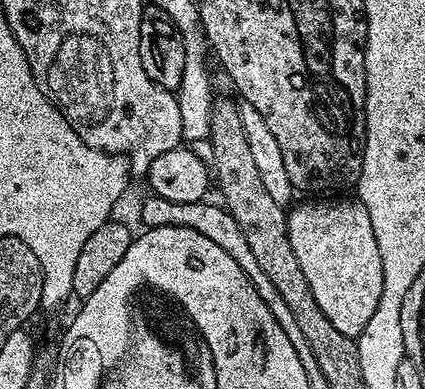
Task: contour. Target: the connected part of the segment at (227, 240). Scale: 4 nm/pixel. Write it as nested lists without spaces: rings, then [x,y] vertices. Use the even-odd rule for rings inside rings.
[[[153,193],[149,194],[140,209],[140,217],[144,223],[142,225],[148,229],[152,227],[167,229],[175,227],[194,228],[198,233],[207,237],[208,240],[215,242],[220,249],[224,250],[224,253],[228,253],[244,270],[245,275],[252,281],[253,287],[260,295],[260,299],[264,301],[264,305],[267,305],[268,311],[272,313],[272,317],[275,317],[276,321],[279,322],[280,329],[283,329],[284,333],[287,334],[288,341],[294,344],[298,343],[298,339],[305,339],[304,333],[298,327],[297,320],[293,318],[292,309],[285,304],[284,297],[276,290],[276,285],[265,276],[264,269],[257,264],[256,257],[253,256],[252,249],[249,248],[248,241],[245,240],[244,231],[237,224],[236,219],[232,217],[230,211],[226,210],[225,206],[218,203],[214,205],[210,202],[202,200],[200,202],[178,203],[167,201]]]

